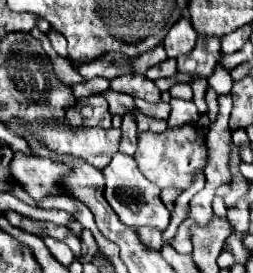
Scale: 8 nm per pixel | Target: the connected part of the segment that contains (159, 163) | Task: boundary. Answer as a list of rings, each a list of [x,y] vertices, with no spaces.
[[[181,126],[181,128],[167,128],[163,134],[153,134],[153,132],[143,132],[139,136],[139,146],[135,152],[135,162],[141,170],[141,174],[157,184],[159,188],[167,186],[177,186],[177,188],[189,188],[193,184],[193,172],[199,168],[205,168],[207,162],[207,148],[203,138],[197,134],[193,126]]]

